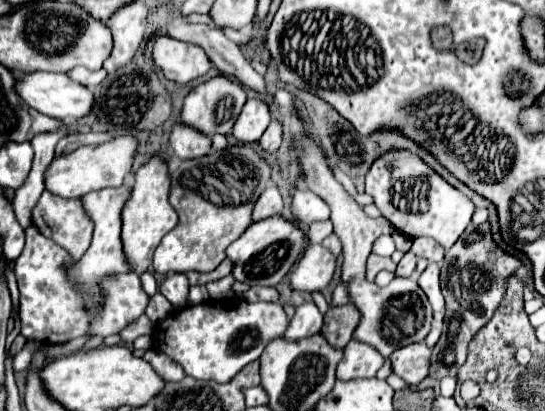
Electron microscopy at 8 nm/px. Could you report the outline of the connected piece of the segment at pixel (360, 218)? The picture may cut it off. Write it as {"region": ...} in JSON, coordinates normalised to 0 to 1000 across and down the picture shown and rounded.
{"region":[[[545,243],[549,273],[556,282],[556,297],[549,307],[549,326],[556,331],[556,380],[552,380],[552,409],[560,423],[560,443],[567,462],[574,462],[582,477],[589,477],[600,501],[607,506],[607,540],[615,550],[615,569],[622,574],[629,594],[629,642],[626,642],[626,686],[637,691],[640,730],[651,740],[651,749],[662,764],[662,779],[648,808],[648,818],[666,832],[684,842],[688,852],[699,856],[699,866],[714,866],[728,847],[739,847],[747,837],[761,837],[780,827],[780,818],[791,803],[791,745],[787,730],[780,725],[780,710],[769,701],[769,691],[754,676],[721,676],[721,686],[706,701],[695,701],[692,691],[677,686],[670,676],[672,635],[681,616],[688,579],[699,569],[717,569],[721,545],[714,545],[706,530],[681,530],[666,516],[666,506],[629,462],[629,453],[611,433],[611,418],[600,404],[596,370],[585,350],[585,336],[574,321],[574,307],[563,287],[563,273],[556,253]]]}

